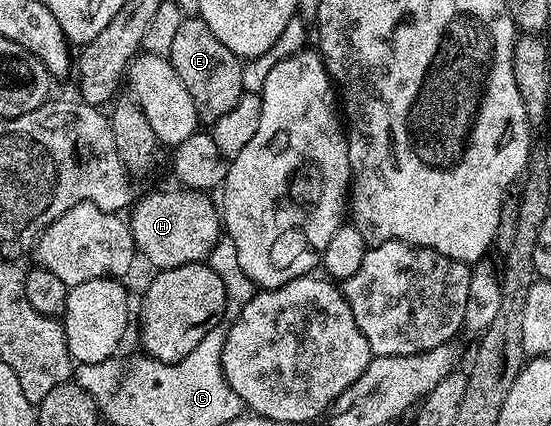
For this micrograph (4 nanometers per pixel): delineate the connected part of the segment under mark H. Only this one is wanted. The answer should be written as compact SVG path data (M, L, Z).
M190 189L167 192L155 191L152 195L145 196L144 199L142 196L129 211L129 226L136 252L142 258L144 255L155 266L155 269L204 262L221 238L221 211L216 200L214 203L211 198L210 194Z

